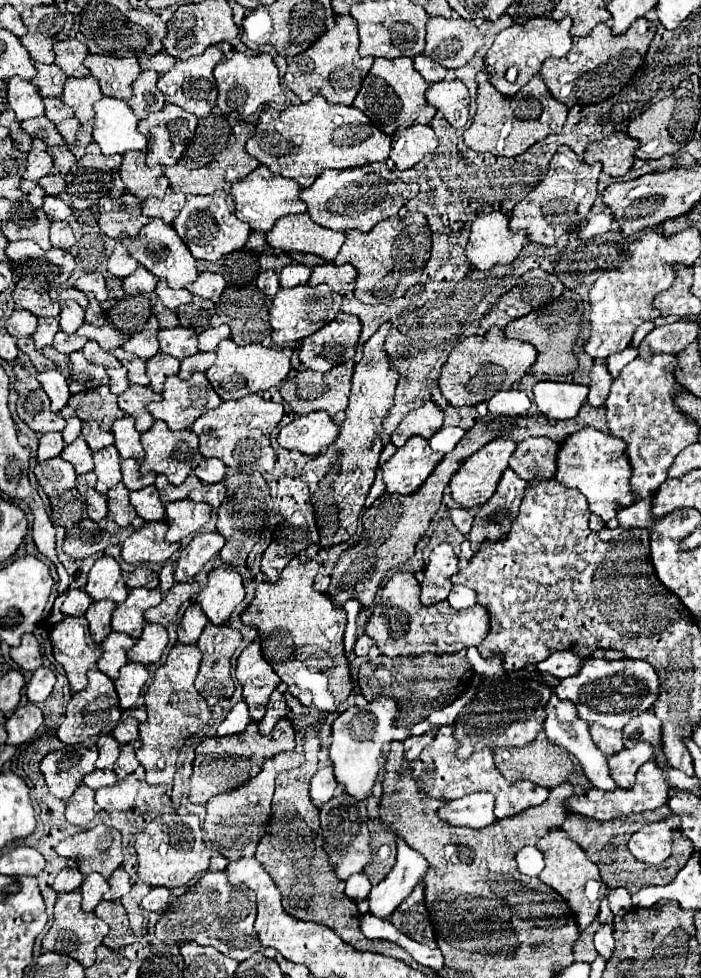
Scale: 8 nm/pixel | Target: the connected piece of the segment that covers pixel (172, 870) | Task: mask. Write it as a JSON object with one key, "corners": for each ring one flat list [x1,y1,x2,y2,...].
{"corners":[[159,815,139,835,135,843,139,877,147,885,161,885,175,889,187,885,197,875,209,869,211,849,203,841,203,829,197,815]]}

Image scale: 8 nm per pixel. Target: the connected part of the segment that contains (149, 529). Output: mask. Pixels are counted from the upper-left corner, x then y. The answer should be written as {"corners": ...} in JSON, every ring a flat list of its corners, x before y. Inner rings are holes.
{"corners":[[167,521,143,523,121,547,125,563,165,563,173,553,179,551,179,543,167,543]]}

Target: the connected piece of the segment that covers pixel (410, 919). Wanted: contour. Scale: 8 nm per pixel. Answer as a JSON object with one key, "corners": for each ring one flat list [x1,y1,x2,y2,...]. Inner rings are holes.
{"corners":[[417,883,411,895,391,915,391,923,409,939,415,939,417,943,423,943,427,947,437,947,435,937,433,937,433,925,425,909,423,893,425,893,423,883]]}

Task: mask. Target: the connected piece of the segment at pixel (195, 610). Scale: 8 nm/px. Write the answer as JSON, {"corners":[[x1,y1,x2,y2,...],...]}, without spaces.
{"corners":[[193,603,185,613,183,613,183,619,177,627,177,635,179,635,179,641,189,645,189,643,197,643,203,627,207,625,207,615,203,613,201,605,199,603]]}

